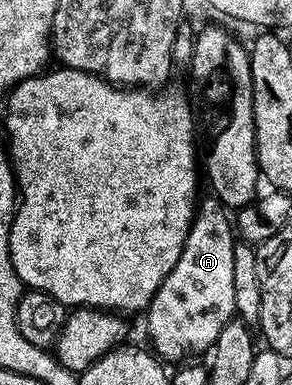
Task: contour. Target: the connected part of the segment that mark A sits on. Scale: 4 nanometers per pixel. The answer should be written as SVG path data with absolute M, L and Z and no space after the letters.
M213 195L203 196L197 202L194 222L190 224L180 259L151 299L150 308L145 310L146 329L150 332L149 344L163 362L182 363L193 358L190 357L193 353L213 350L220 331L224 331L226 324L235 320L232 251L236 244L236 229L231 218L229 221L226 216L226 206Z

